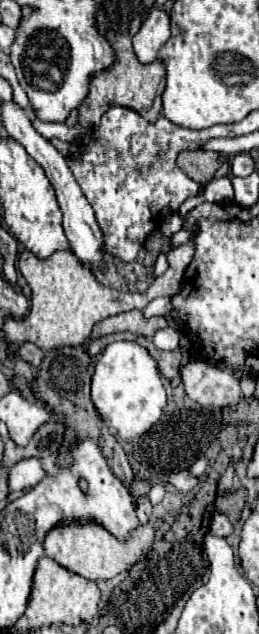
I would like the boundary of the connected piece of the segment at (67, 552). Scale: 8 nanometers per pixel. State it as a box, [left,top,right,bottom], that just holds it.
[44,517,164,581]

